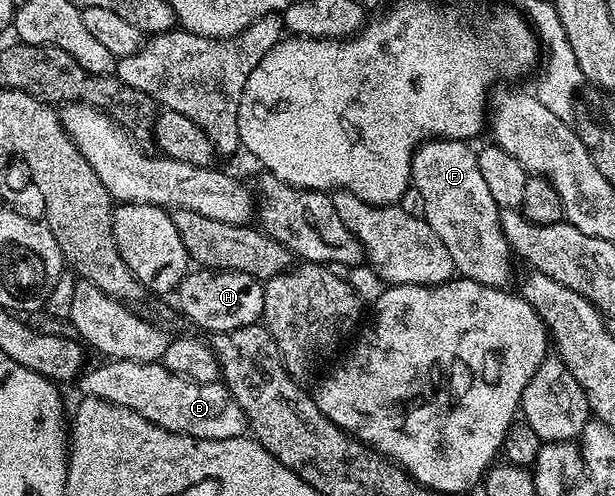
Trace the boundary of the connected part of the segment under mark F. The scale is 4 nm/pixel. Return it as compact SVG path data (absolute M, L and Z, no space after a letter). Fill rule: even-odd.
M434 138L422 143L413 154L411 184L423 194L425 207L424 220L439 234L443 246L447 246L447 254L451 254L454 269L464 279L485 284L488 288L505 288L513 276L515 257L509 250L509 243L501 229L501 215L491 198L491 190L487 190L487 181L479 171L477 152L469 149L470 145L460 138Z

